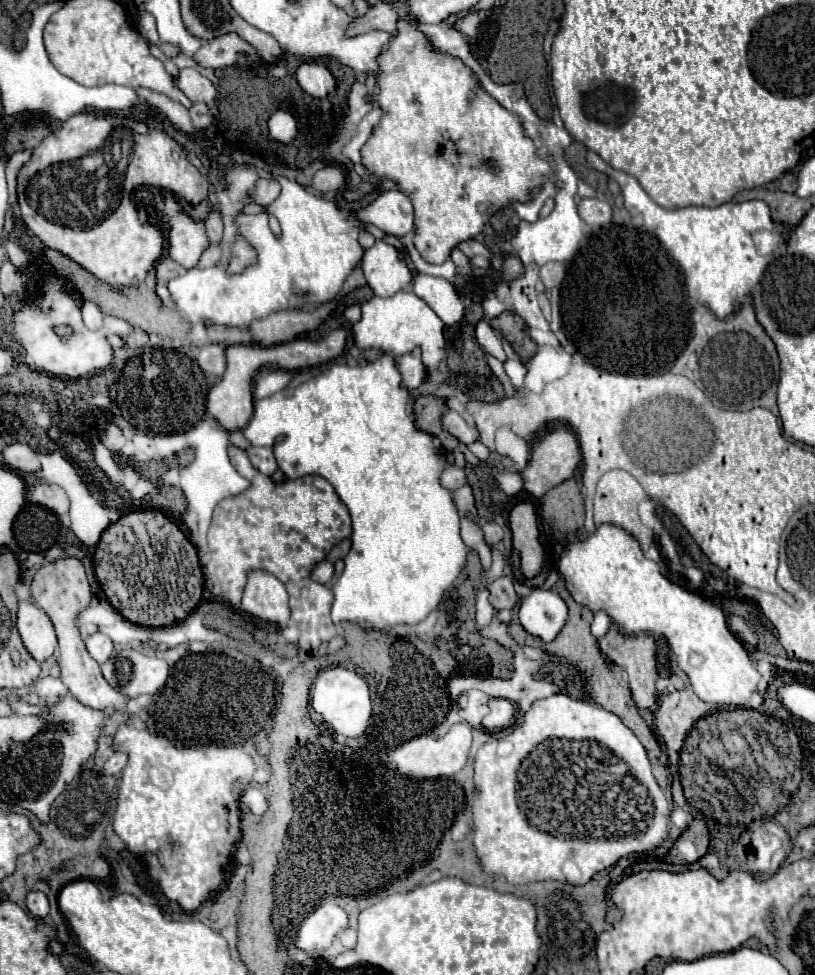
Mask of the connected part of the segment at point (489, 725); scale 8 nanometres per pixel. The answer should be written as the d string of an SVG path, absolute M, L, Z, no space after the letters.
M489 700L489 708L491 712L481 720L479 728L485 732L497 732L503 730L507 726L511 726L515 722L515 714L517 714L517 706L509 700Z

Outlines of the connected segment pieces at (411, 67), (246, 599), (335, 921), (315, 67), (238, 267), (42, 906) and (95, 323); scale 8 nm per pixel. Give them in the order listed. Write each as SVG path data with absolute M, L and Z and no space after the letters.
M413 16L397 20L397 34L389 48L377 56L379 94L371 94L367 100L377 102L383 116L361 148L361 158L371 184L389 178L409 196L415 208L413 244L429 264L443 264L453 248L481 234L491 216L513 202L527 202L529 194L539 190L555 170L537 154L537 144L525 134L519 116L485 92L477 76L459 58L439 52L417 28L419 22Z
M251 572L245 586L241 608L265 622L287 624L289 622L289 596L285 586L267 572Z
M323 902L301 918L293 944L307 954L327 948L339 930L347 928L347 914L335 902Z
M303 62L297 68L297 82L315 98L325 98L331 90L335 90L335 78L323 64L317 62Z
M237 238L233 242L233 248L231 248L231 262L229 262L229 270L231 274L235 272L241 272L245 266L253 264L255 262L255 250L241 238Z
M29 892L25 896L25 902L27 902L27 910L35 916L35 918L45 918L49 914L49 900L43 892Z
M83 302L81 312L83 312L83 320L85 320L87 328L97 330L97 328L101 326L101 322L103 322L103 312L97 308L97 304L93 304L93 302Z

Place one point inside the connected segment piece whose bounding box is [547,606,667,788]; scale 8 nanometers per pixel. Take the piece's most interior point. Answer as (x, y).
(609, 687)

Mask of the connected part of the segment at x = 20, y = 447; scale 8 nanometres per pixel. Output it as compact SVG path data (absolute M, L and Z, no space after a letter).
M11 444L3 450L5 462L15 470L25 470L35 474L39 470L39 460L37 454L27 446L27 444Z

